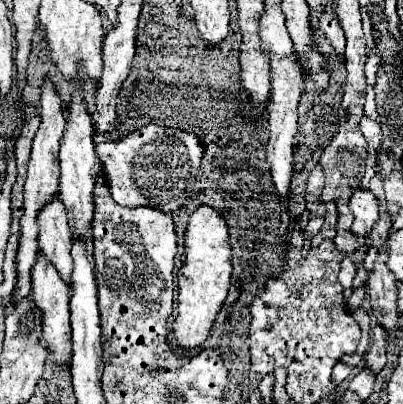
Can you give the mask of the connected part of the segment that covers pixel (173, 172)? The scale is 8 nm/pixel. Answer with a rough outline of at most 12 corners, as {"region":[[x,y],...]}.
{"region":[[149,124],[97,144],[111,198],[171,214],[203,146]]}

